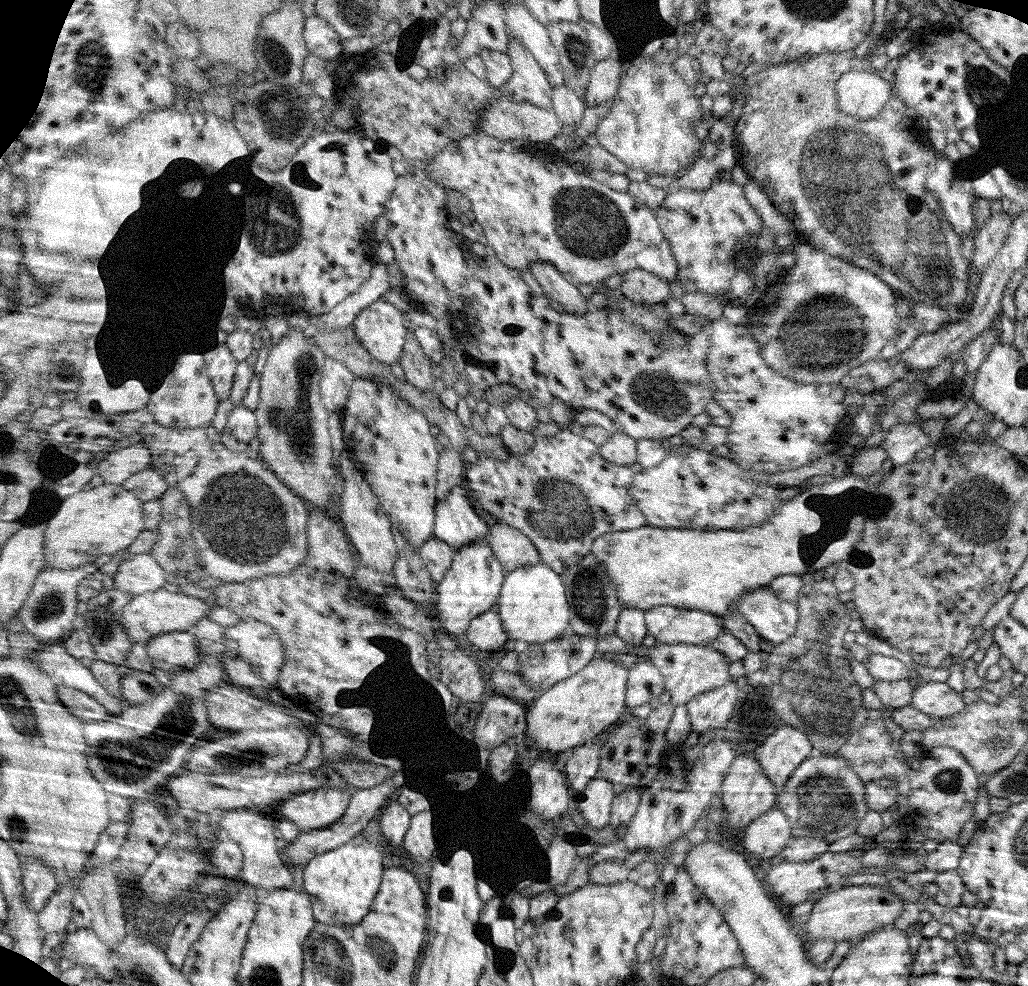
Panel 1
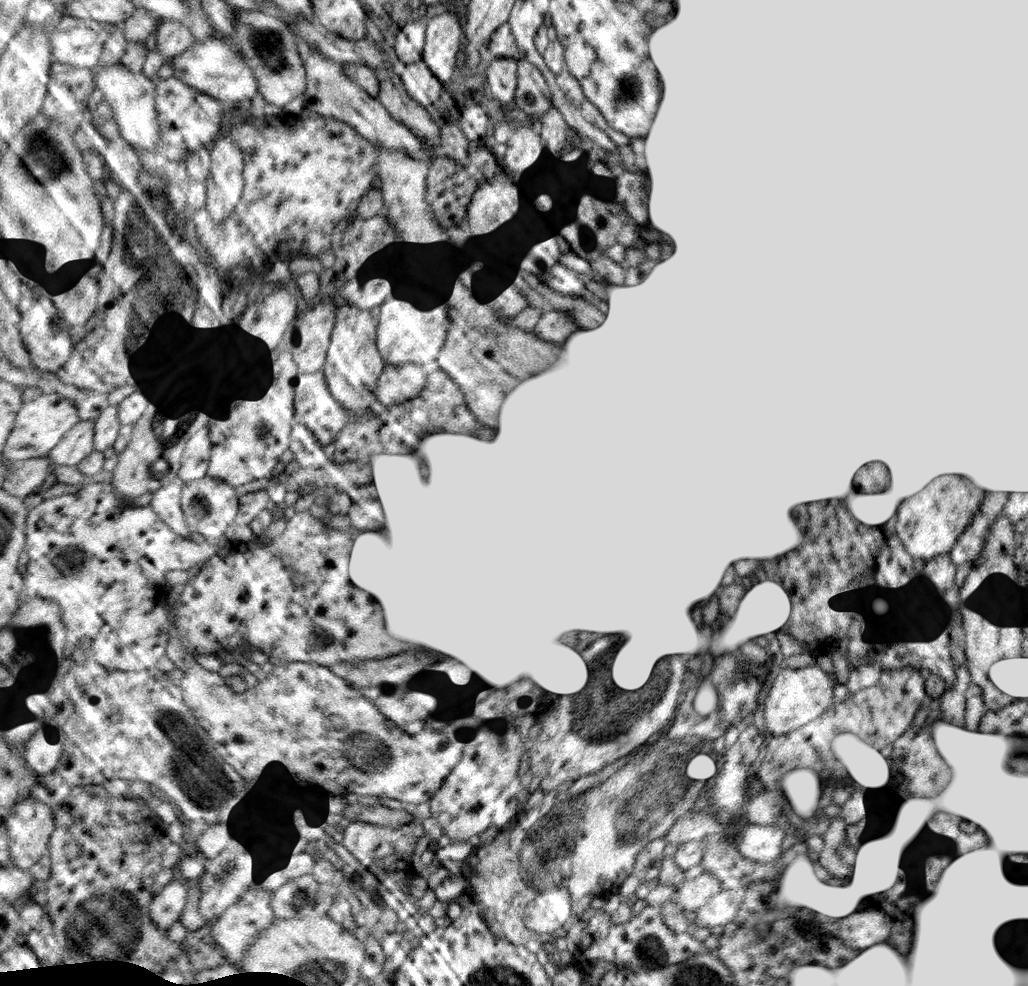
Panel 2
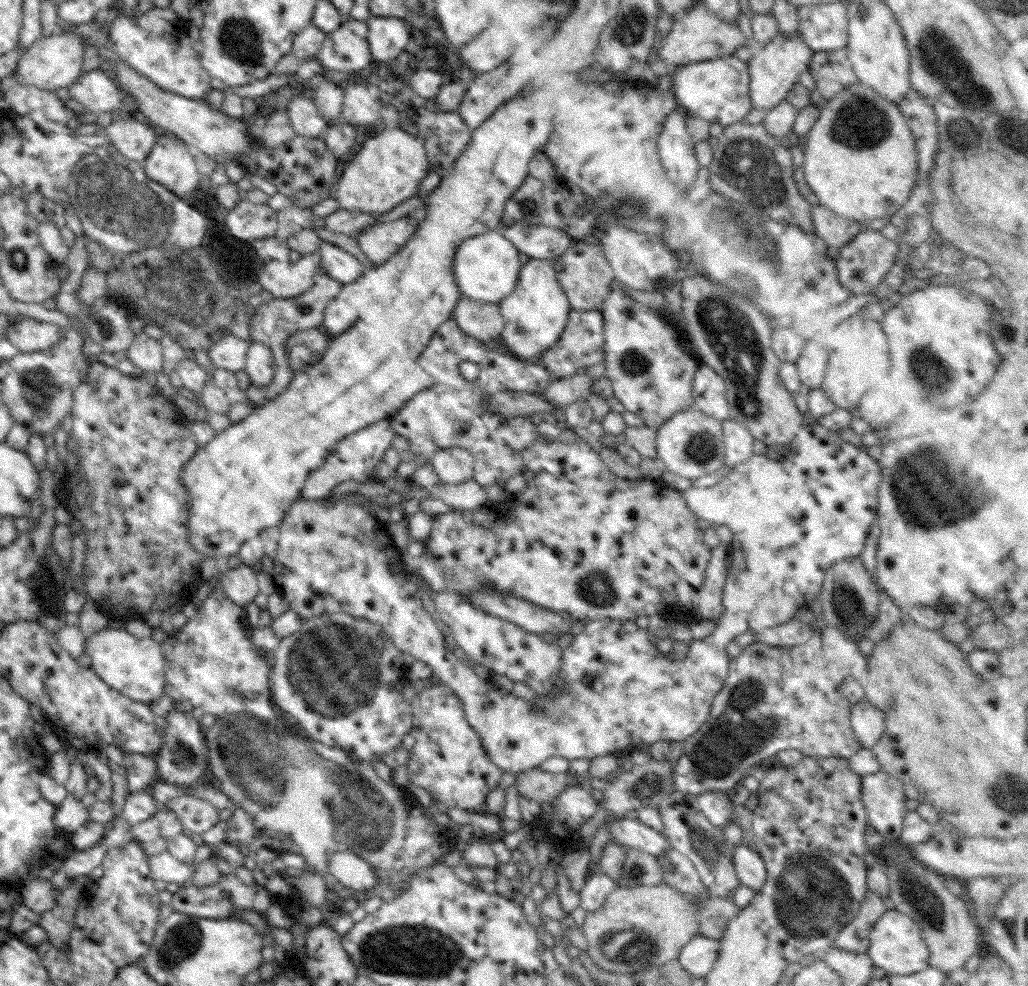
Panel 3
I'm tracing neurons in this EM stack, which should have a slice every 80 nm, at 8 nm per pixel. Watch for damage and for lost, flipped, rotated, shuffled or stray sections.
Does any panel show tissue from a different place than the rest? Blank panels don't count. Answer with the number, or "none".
none

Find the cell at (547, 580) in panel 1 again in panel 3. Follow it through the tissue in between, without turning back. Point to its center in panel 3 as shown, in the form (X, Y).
(487, 268)

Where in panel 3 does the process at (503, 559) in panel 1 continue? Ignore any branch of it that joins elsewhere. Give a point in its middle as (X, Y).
(481, 320)

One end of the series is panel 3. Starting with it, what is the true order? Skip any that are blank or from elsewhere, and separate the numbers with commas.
3, 2, 1

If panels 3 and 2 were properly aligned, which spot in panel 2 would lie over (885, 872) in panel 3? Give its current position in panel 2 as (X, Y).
(26, 903)

